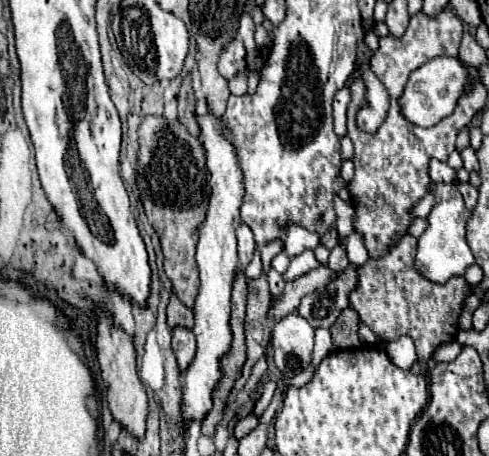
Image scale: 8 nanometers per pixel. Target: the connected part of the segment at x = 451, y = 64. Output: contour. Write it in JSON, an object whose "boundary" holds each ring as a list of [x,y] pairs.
{"boundary":[[[436,57],[428,61],[426,65],[414,69],[414,73],[410,73],[406,81],[406,89],[402,91],[402,97],[398,99],[398,105],[402,109],[402,115],[410,123],[418,127],[432,127],[440,119],[452,115],[464,85],[466,85],[466,71],[462,63],[454,57]]]}

